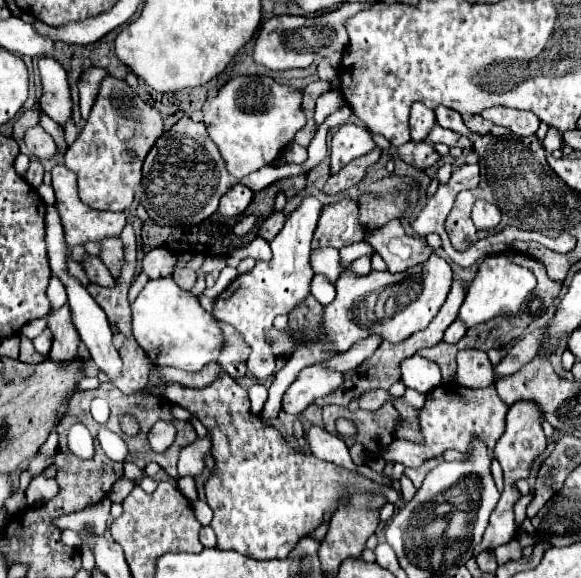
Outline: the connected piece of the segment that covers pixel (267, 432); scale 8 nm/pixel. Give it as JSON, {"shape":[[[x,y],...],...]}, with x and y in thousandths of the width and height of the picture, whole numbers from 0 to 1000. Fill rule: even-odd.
{"shape":[[[380,645],[349,673],[291,663],[284,670],[284,687],[329,711],[363,749],[370,815],[353,836],[353,853],[370,888],[363,912],[373,926],[377,950],[401,950],[435,967],[491,967],[508,950],[511,936],[556,905],[566,881],[597,870],[601,849],[642,849],[675,872],[690,863],[690,855],[676,843],[652,839],[539,787],[504,780],[477,742],[429,715],[425,673],[408,666],[391,645]]]}

